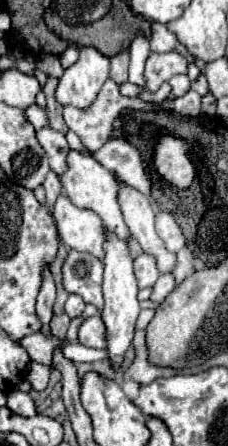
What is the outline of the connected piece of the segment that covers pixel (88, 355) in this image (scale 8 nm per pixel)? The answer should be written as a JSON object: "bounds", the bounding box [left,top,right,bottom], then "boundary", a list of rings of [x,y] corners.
{"bounds":[63,343,107,363],"boundary":[[[69,343],[63,347],[63,357],[73,363],[91,363],[91,361],[105,359],[107,351],[105,349],[89,349],[89,347],[83,347],[81,343]]]}

